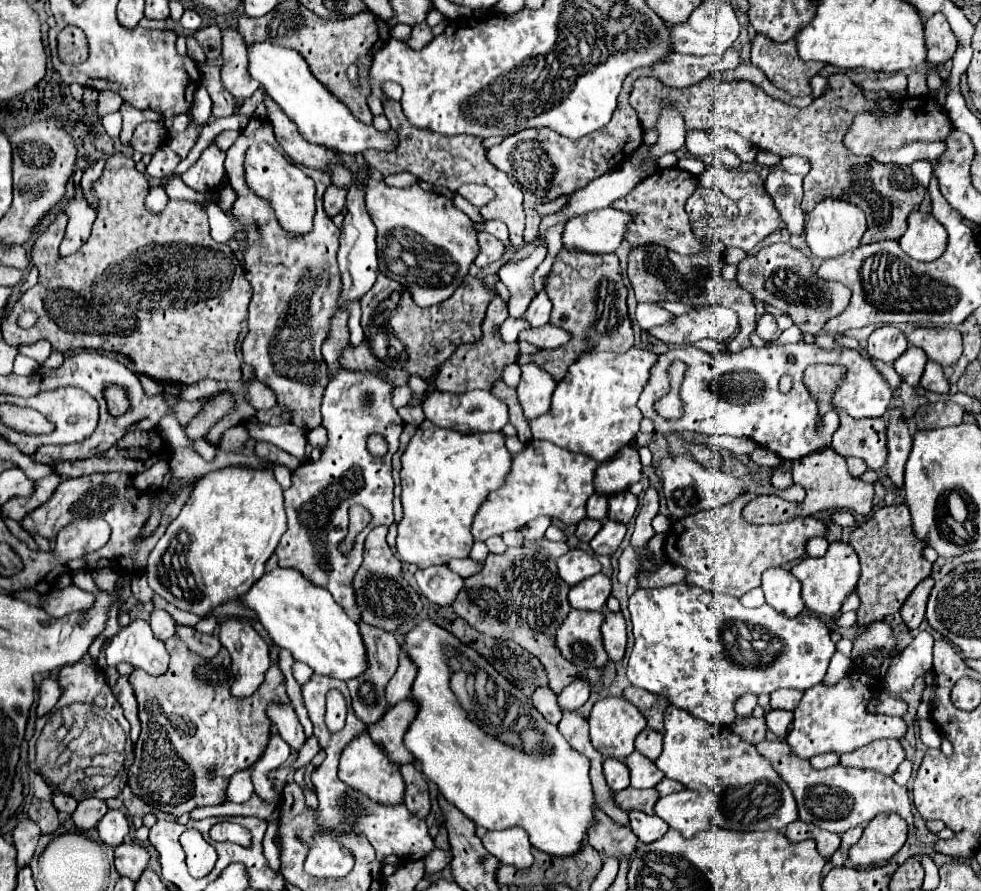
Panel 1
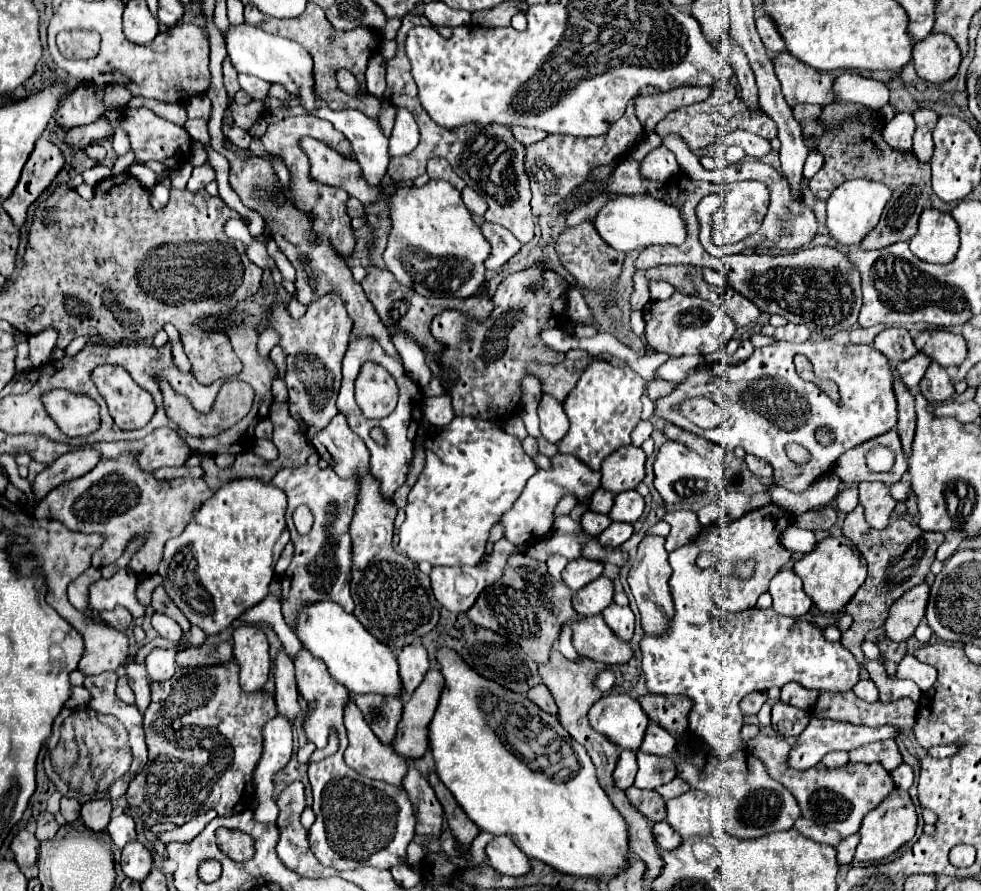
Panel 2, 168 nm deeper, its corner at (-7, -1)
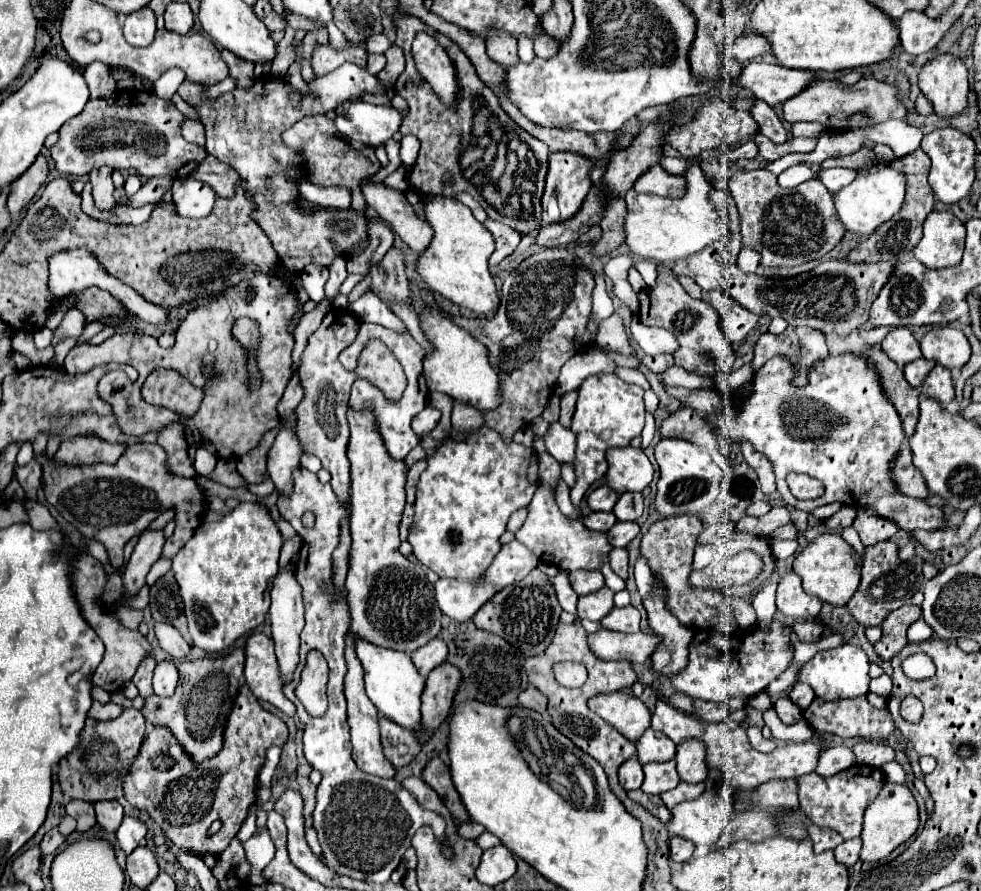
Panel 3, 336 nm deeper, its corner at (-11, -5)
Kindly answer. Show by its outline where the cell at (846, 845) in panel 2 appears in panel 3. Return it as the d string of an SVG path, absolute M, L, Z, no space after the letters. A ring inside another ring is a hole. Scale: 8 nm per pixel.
M852 838L852 840L846 840L842 842L840 846L836 846L834 854L836 854L836 860L844 866L852 866L858 862L858 852L860 852L860 838Z

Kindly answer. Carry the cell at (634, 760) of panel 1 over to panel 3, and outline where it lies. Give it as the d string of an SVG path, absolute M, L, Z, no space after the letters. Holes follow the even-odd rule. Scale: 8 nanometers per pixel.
M650 762L644 764L644 784L642 792L646 794L662 794L680 784L680 776L676 772L676 762Z

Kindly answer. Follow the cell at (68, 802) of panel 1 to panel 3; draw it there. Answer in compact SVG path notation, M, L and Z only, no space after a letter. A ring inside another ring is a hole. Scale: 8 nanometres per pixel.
M70 800L66 804L66 814L70 814L78 822L78 832L86 832L96 824L94 806L84 800Z

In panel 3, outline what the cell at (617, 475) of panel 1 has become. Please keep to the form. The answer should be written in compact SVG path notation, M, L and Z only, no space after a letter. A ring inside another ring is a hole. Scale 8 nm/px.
M612 448L608 450L606 484L618 494L642 492L652 482L654 468L642 448Z

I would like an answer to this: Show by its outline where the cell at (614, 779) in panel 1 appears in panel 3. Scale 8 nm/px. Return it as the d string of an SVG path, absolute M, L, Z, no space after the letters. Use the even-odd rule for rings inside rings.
M638 758L626 760L626 762L620 766L618 774L620 774L620 786L622 786L624 790L636 790L636 788L642 786L644 774L642 774L642 764L638 762Z

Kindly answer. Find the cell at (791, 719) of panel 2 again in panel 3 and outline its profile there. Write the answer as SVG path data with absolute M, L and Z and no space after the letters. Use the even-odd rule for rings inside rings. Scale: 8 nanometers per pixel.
M778 698L774 702L774 708L776 708L776 712L784 724L794 724L802 718L802 710L790 698Z

